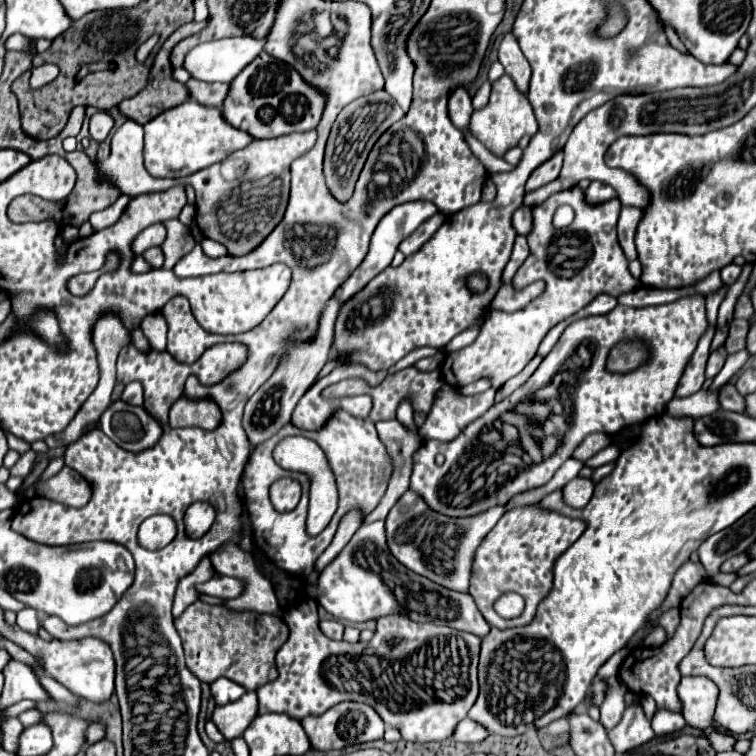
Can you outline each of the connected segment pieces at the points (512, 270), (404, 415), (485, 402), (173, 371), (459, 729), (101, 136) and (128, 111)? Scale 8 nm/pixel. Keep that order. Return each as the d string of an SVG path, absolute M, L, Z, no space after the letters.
M518 236L516 238L516 244L514 244L514 250L512 250L512 256L510 256L510 262L506 264L504 268L504 274L502 274L502 282L510 282L516 274L516 270L522 266L522 262L526 260L526 256L530 254L530 248L528 248L528 242L524 236Z
M402 400L402 404L398 406L398 422L404 424L406 428L412 426L412 414L414 414L414 408L410 404L410 400Z
M450 386L442 388L442 392L438 392L438 398L434 398L424 426L420 428L422 438L434 438L440 442L456 438L464 426L482 416L494 404L494 392L496 390L490 388L484 394L462 396Z
M126 346L122 348L120 356L118 356L118 380L122 382L130 382L130 380L140 380L144 384L144 408L146 412L150 412L154 418L162 420L168 418L168 410L174 404L174 400L178 400L184 392L184 382L190 376L190 366L186 364L178 364L168 352L150 352L150 354L142 354L140 350L136 350L134 346Z
M466 718L456 726L452 740L456 740L456 742L482 742L488 734L490 732L486 732L486 728L482 728L482 724L476 724L474 720Z
M106 112L94 114L92 120L90 120L90 136L92 136L92 140L96 140L98 144L100 144L102 140L106 140L106 136L108 136L110 130L112 130L112 126L114 126L114 120L112 120Z
M190 22L190 24L184 24L184 26L180 26L166 42L164 42L164 46L160 48L160 52L156 54L156 58L154 58L154 64L152 64L152 68L150 68L150 80L148 80L148 84L146 84L146 88L142 90L142 92L138 92L136 96L132 96L132 98L128 98L128 100L122 100L122 104L118 106L118 110L120 110L120 114L124 114L126 118L130 118L130 120L134 120L134 122L138 122L138 124L146 124L146 122L150 122L154 116L158 116L160 112L164 112L164 110L168 110L168 108L174 108L174 106L178 106L178 104L182 104L184 100L188 100L188 92L186 92L186 86L184 84L180 84L180 82L176 82L176 80L172 80L172 64L170 64L170 52L172 52L172 48L182 40L182 38L186 38L186 36L192 36L192 34L196 34L196 32L200 32L202 28L206 26L206 22L202 22L202 24L196 24L196 22Z

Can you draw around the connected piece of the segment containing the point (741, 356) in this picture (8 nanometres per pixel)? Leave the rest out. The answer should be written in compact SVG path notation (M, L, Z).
M746 349L734 354L729 354L721 371L714 377L713 383L708 390L714 390L724 385L733 375L737 374L750 358Z

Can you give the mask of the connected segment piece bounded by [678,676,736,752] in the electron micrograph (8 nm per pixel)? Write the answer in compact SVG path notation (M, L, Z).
M684 676L678 686L682 702L682 716L688 726L698 728L716 752L732 750L736 738L720 732L714 724L714 711L718 700L718 686L706 676Z

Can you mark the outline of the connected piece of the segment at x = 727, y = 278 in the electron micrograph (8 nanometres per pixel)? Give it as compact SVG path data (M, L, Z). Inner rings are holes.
M732 263L728 264L728 266L724 266L724 268L720 270L722 282L724 282L724 284L734 284L734 282L736 282L736 278L740 276L740 272L742 272L742 268L740 268L738 264Z

